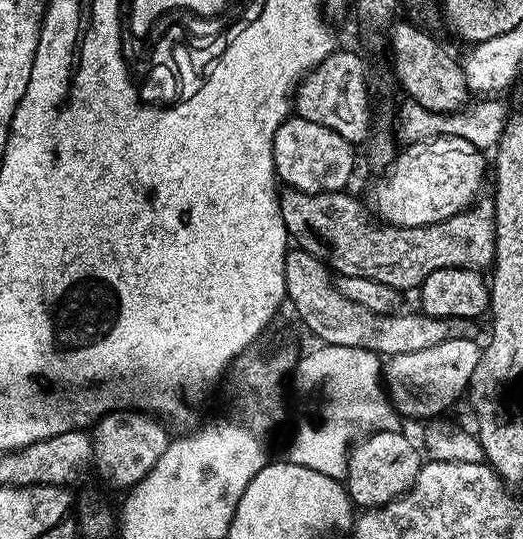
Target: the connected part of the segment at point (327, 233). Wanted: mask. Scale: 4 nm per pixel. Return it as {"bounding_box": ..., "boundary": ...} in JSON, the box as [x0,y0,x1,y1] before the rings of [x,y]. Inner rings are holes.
{"bounding_box":[279,189,495,293],"boundary":[[[285,189],[279,195],[283,225],[289,230],[290,240],[300,250],[311,253],[328,265],[338,276],[368,277],[370,281],[380,281],[383,285],[408,293],[412,287],[413,290],[420,288],[422,281],[435,273],[435,269],[492,268],[495,253],[492,202],[485,201],[482,207],[470,206],[449,219],[426,227],[394,227],[378,225],[371,218],[366,204],[362,200],[361,204],[349,194],[345,191],[324,191],[308,195]]]}

